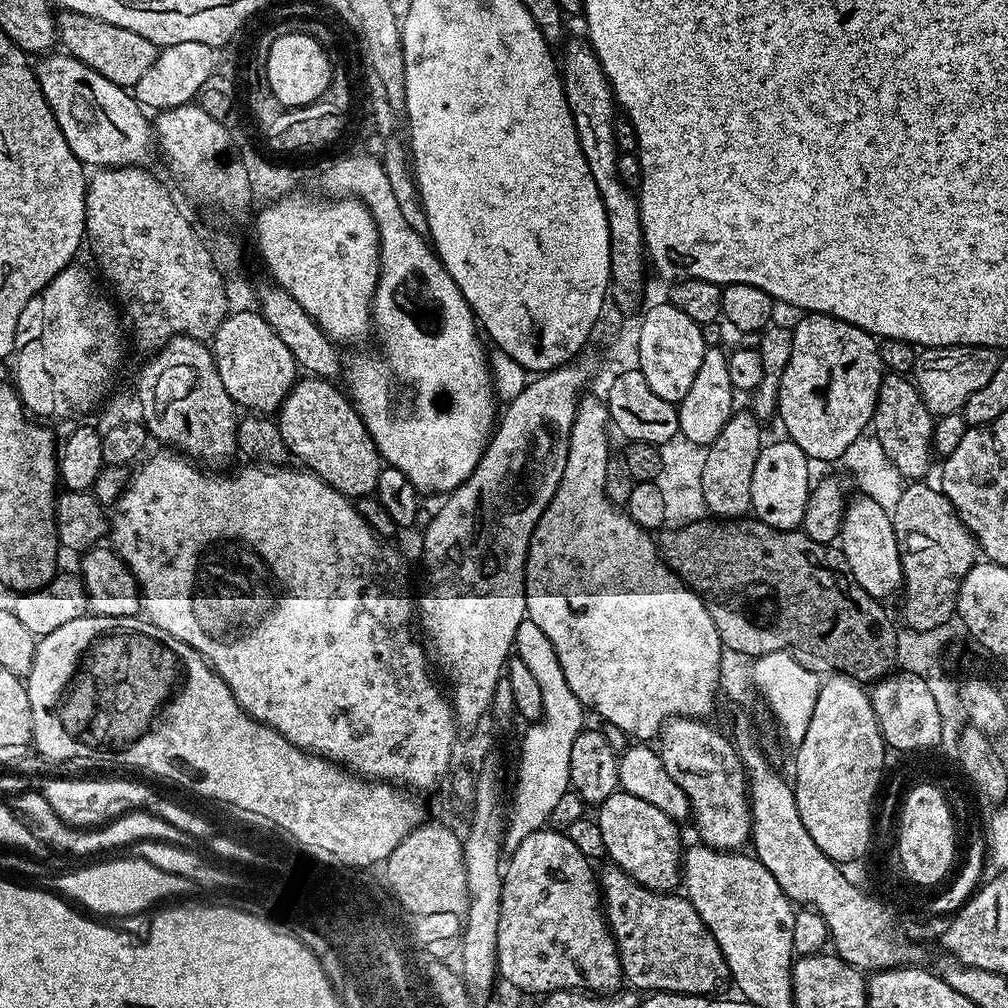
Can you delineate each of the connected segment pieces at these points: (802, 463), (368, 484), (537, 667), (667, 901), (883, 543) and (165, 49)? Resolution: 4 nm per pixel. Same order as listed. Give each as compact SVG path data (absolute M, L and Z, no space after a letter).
M781 438L761 447L758 462L754 462L754 474L750 478L751 511L755 519L766 522L766 526L787 532L803 525L810 491L808 464L810 465L809 456L790 439Z
M297 379L278 409L280 433L289 453L295 459L297 456L307 471L322 478L331 488L349 498L371 496L376 491L382 467L380 451L374 446L351 399L336 387L327 379Z
M525 618L518 626L514 645L515 655L520 655L519 663L534 673L534 679L542 690L544 715L529 723L520 740L520 761L516 764L516 793L510 796L510 811L506 816L504 829L504 847L511 850L522 846L522 842L538 829L545 827L554 814L554 805L570 790L570 749L574 738L585 731L584 716L586 709L580 699L566 683L566 674L562 674L562 662L554 654L554 646L539 626Z
M608 862L603 865L604 869L599 869L598 883L600 886L600 895L602 897L602 907L604 910L604 918L608 921L608 929L612 932L612 936L616 940L616 949L620 955L620 970L625 981L628 980L633 989L639 990L644 994L654 992L681 992L683 996L706 996L711 997L725 983L729 983L728 967L726 966L726 958L722 954L722 950L718 946L718 942L714 942L714 934L710 934L710 930L702 922L702 918L698 918L698 910L694 910L694 906L683 895L673 894L672 892L655 892L646 886L642 886L634 878L630 878L619 868L618 865Z
M863 494L854 496L847 501L844 510L838 547L850 566L850 574L854 574L854 582L858 582L858 586L862 586L866 594L884 602L887 601L887 596L892 596L895 592L897 595L904 582L904 571L900 561L901 551L896 541L896 531L889 511L878 506L874 498Z
M178 42L165 44L157 51L154 66L138 78L134 89L136 101L145 109L154 108L157 113L172 107L191 104L197 99L206 80L218 72L218 52L206 42Z

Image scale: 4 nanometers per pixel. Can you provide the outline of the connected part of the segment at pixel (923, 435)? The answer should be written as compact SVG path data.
M888 372L882 378L876 409L872 411L871 435L882 442L886 458L894 462L898 474L908 482L920 482L925 479L928 467L934 459L932 447L932 430L934 417L930 409L922 402L915 383L907 375L899 372Z

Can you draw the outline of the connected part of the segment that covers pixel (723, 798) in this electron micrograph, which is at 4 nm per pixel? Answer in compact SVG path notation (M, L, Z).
M677 716L661 728L658 751L666 774L678 782L690 802L691 819L696 820L696 832L700 835L697 837L723 852L743 849L752 835L752 805L748 798L748 774L735 743L704 720Z

